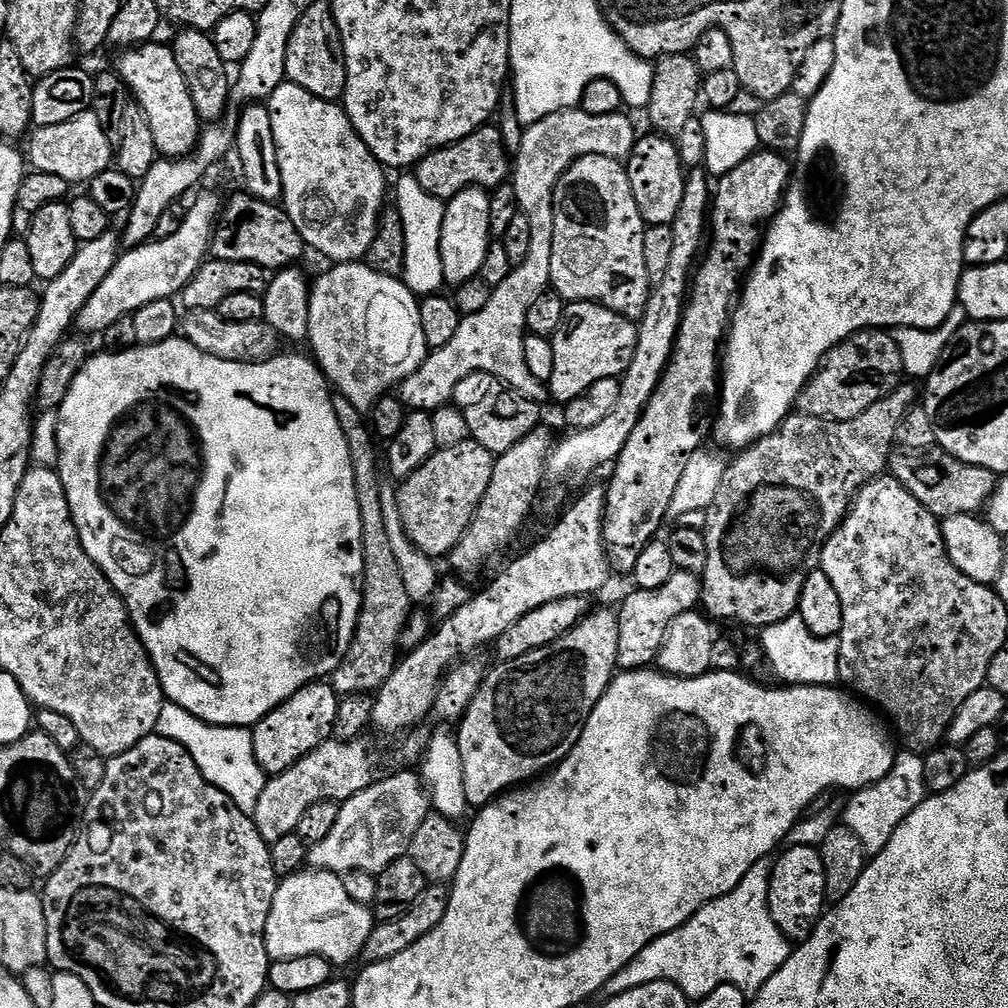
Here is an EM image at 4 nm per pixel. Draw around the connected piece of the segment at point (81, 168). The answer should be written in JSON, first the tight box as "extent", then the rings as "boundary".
{"extent":[27,110,114,182],"boundary":[[[89,110],[70,118],[70,122],[36,128],[27,137],[27,163],[37,172],[58,174],[58,178],[66,178],[69,182],[87,182],[102,174],[113,163],[114,144],[113,141],[112,144],[108,141],[104,124],[94,113],[95,111]]]}

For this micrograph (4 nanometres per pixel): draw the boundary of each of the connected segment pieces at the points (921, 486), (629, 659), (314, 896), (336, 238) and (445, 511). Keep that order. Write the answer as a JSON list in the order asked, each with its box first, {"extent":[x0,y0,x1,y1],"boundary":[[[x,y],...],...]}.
[{"extent":[891,450,998,518],"boundary":[[[943,450],[900,455],[904,456],[891,457],[891,479],[897,480],[931,516],[937,518],[979,513],[979,508],[981,511],[987,505],[998,483],[997,473],[982,466],[964,464]]]},{"extent":[616,572,702,672],"boundary":[[[681,572],[670,574],[669,580],[658,586],[658,590],[636,588],[618,607],[618,648],[616,654],[617,669],[634,672],[655,665],[656,655],[664,641],[670,622],[683,612],[693,611],[700,604],[702,580],[697,573]]]},{"extent":[264,870,374,966],"boundary":[[[301,870],[277,883],[274,902],[264,927],[264,945],[272,960],[321,956],[333,966],[348,964],[363,953],[374,927],[374,912],[346,894],[343,879],[335,872]]]},{"extent":[266,83,386,264],"boundary":[[[283,83],[268,97],[266,107],[270,126],[274,128],[274,146],[282,174],[282,207],[299,226],[300,235],[309,249],[317,248],[328,262],[351,264],[365,259],[376,240],[376,229],[381,223],[380,207],[384,204],[384,175],[386,169],[362,142],[350,118],[339,103],[314,98],[297,84]]]},{"extent":[395,438,495,558],"boundary":[[[469,438],[449,448],[437,448],[414,474],[399,481],[395,489],[396,505],[402,526],[419,552],[433,558],[447,557],[462,534],[466,534],[482,502],[482,494],[486,494],[486,486],[490,486],[495,461],[493,452]]]}]

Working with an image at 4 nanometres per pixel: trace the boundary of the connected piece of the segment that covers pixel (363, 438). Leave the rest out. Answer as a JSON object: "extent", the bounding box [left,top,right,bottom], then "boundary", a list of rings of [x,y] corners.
{"extent":[330,393,410,697],"boundary":[[[333,393],[332,406],[352,451],[356,493],[360,496],[360,517],[364,523],[364,575],[360,613],[354,617],[352,645],[343,653],[335,672],[330,677],[332,688],[341,697],[345,697],[375,693],[390,678],[392,669],[398,663],[396,644],[398,648],[404,635],[406,621],[410,616],[408,613],[410,602],[404,592],[404,583],[394,562],[394,556],[386,538],[384,519],[380,514],[378,491],[382,484],[376,478],[376,454],[368,438],[369,429],[361,413],[356,411],[354,405],[344,395]]]}

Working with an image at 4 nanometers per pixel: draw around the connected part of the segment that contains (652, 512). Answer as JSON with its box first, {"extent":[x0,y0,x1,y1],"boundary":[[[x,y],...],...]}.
{"extent":[604,150,790,578],"boundary":[[[757,150],[753,156],[746,158],[740,166],[734,166],[714,184],[714,195],[710,200],[710,234],[712,241],[707,241],[708,253],[703,253],[698,267],[690,280],[690,291],[686,296],[684,314],[680,317],[680,329],[676,335],[676,344],[672,348],[672,360],[658,382],[656,392],[650,398],[646,410],[622,454],[611,465],[612,477],[606,483],[604,494],[604,553],[608,555],[608,566],[613,573],[621,572],[624,578],[631,577],[635,563],[642,550],[652,540],[657,539],[664,520],[669,519],[668,507],[674,490],[686,470],[686,462],[694,453],[701,451],[700,412],[708,408],[708,399],[717,395],[722,379],[722,345],[730,327],[730,317],[734,311],[734,301],[742,290],[742,277],[749,271],[762,243],[762,229],[766,222],[780,211],[780,205],[790,187],[788,164],[778,152]]]}

